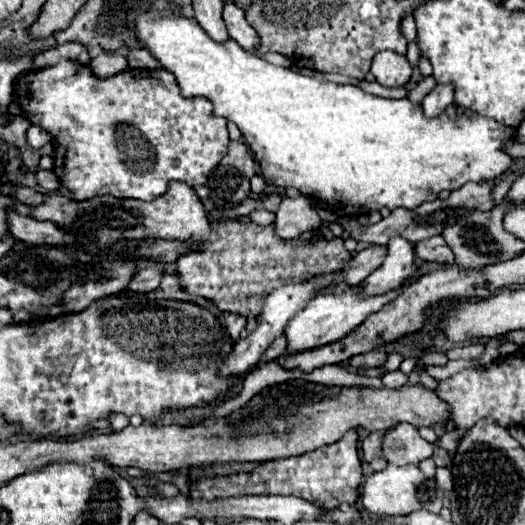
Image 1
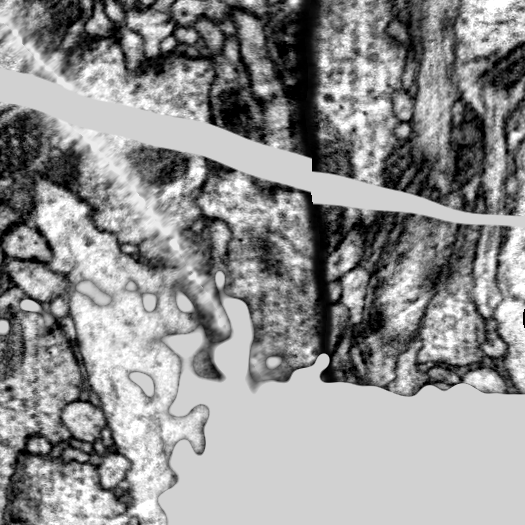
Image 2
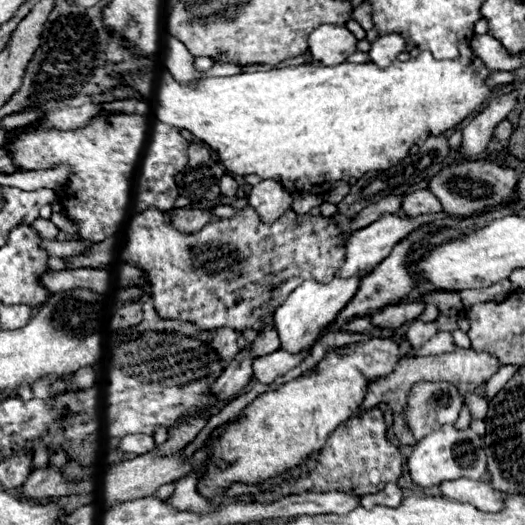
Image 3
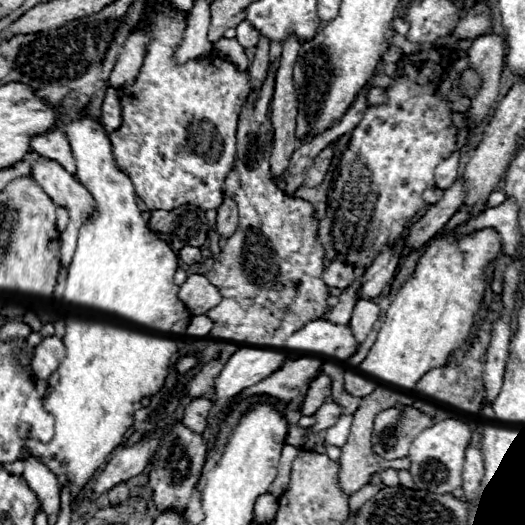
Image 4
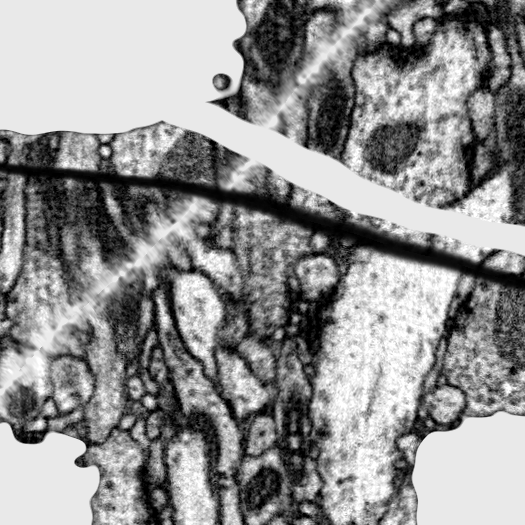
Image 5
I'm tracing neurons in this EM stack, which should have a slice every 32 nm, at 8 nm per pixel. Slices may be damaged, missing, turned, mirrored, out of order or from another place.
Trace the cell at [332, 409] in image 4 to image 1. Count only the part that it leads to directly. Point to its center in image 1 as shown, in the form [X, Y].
[393, 379]

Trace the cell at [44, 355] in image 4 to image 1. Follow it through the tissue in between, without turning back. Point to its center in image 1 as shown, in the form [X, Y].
[437, 100]

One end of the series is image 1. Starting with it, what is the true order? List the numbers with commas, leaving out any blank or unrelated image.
1, 5, 2, 3, 4

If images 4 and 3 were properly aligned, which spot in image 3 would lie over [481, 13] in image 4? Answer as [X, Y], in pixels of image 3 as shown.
[6, 471]

